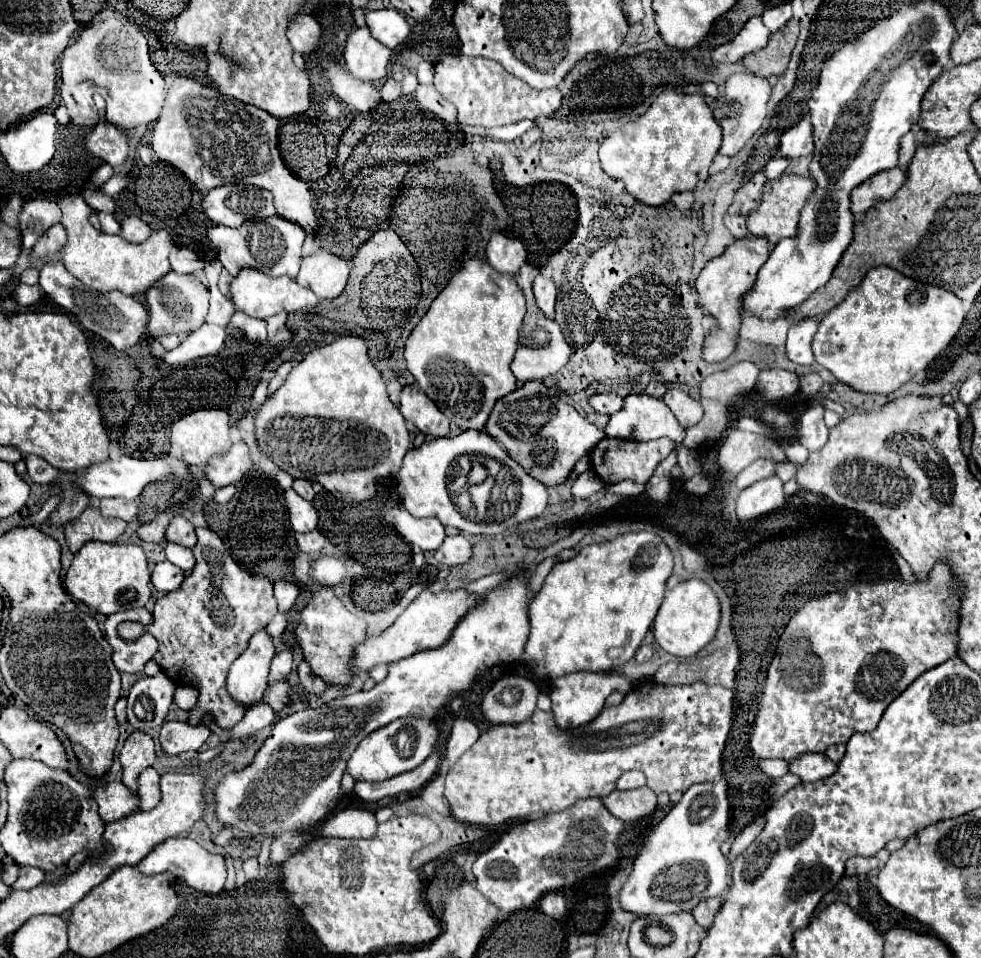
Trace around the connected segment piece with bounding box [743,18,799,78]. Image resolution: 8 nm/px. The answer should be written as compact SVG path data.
M791 18L785 24L785 28L769 36L769 44L765 48L761 48L759 52L747 54L743 58L745 68L763 78L769 78L773 74L783 74L787 70L797 36L799 36L799 18Z

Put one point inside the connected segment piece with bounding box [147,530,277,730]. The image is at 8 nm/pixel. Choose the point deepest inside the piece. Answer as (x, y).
(201, 628)

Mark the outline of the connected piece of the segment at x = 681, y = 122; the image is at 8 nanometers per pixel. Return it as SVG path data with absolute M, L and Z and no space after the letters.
M663 90L649 110L641 114L637 120L621 126L611 136L605 138L605 142L599 148L599 160L603 170L625 182L625 190L633 194L637 200L649 204L649 206L661 206L669 202L669 198L677 192L693 190L699 180L707 180L709 166L713 162L713 156L717 154L721 146L721 126L715 122L713 112L709 110L703 94L681 94L675 90Z

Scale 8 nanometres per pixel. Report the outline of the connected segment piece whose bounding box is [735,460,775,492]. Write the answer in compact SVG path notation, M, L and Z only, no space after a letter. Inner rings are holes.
M755 460L753 464L749 464L735 480L735 488L737 492L745 490L747 486L755 484L757 480L763 480L763 478L769 478L775 474L775 462L771 460Z

